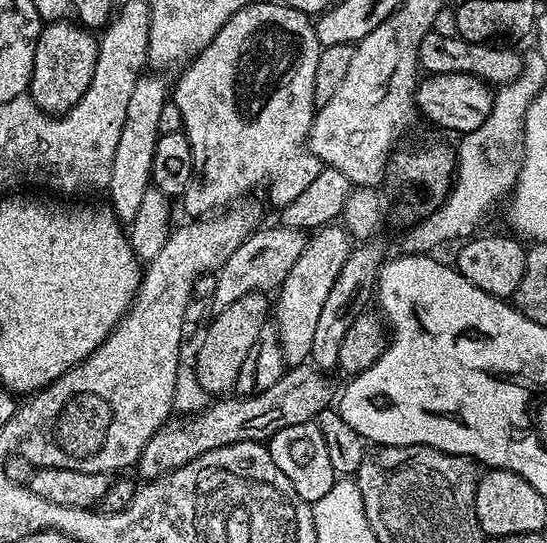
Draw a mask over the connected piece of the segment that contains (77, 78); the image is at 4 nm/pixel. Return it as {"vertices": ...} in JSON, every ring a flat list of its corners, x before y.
{"vertices":[[68,19,47,22,41,28,34,47,34,71,30,86,32,102,43,113,69,113,78,99,86,95,94,79,97,48,97,38,85,26]]}

